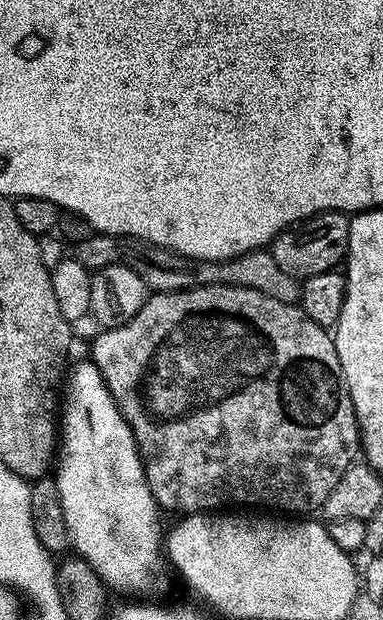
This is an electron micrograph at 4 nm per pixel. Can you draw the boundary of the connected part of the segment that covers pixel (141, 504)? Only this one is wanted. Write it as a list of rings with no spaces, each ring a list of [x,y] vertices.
[[[92,362],[85,363],[76,365],[74,373],[72,373],[72,368],[68,376],[68,383],[64,388],[64,403],[60,408],[60,451],[56,456],[57,467],[62,467],[59,472],[56,472],[56,479],[58,481],[58,489],[60,490],[60,502],[64,502],[64,522],[68,522],[70,543],[73,551],[77,555],[83,556],[88,562],[88,566],[92,566],[92,570],[96,570],[96,574],[106,584],[107,589],[114,591],[115,588],[118,592],[127,592],[130,595],[127,597],[130,598],[162,598],[158,596],[164,595],[169,590],[172,569],[164,555],[163,529],[158,529],[160,509],[146,485],[146,475],[142,469],[142,460],[138,457],[138,447],[134,442],[134,435],[128,426],[128,422],[122,416],[122,411],[120,411],[117,404],[114,403],[104,378],[98,372],[98,367]]]

